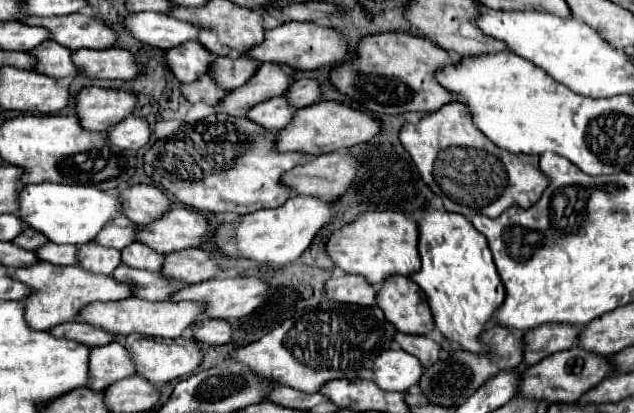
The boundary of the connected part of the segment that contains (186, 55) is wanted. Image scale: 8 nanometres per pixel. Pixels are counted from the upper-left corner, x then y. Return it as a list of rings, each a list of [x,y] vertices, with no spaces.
[[[186,41],[184,45],[176,45],[176,49],[164,51],[164,59],[180,83],[196,81],[198,75],[208,73],[212,63],[210,53],[198,41]]]

